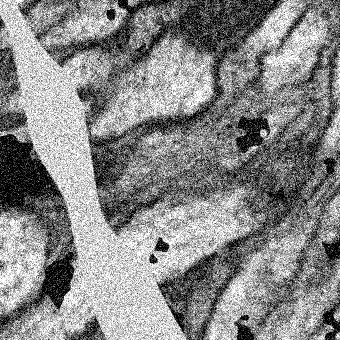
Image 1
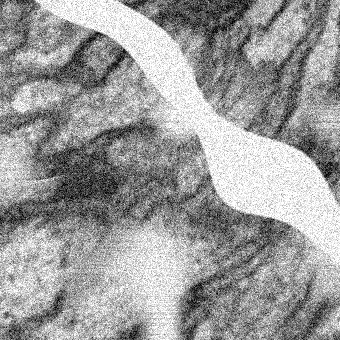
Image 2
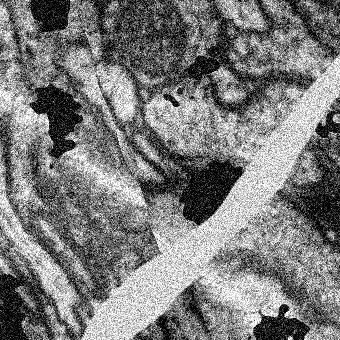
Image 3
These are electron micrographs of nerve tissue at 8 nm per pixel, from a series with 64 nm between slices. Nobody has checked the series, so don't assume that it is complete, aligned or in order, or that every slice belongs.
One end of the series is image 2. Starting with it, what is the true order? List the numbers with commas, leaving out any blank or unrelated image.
2, 1, 3

